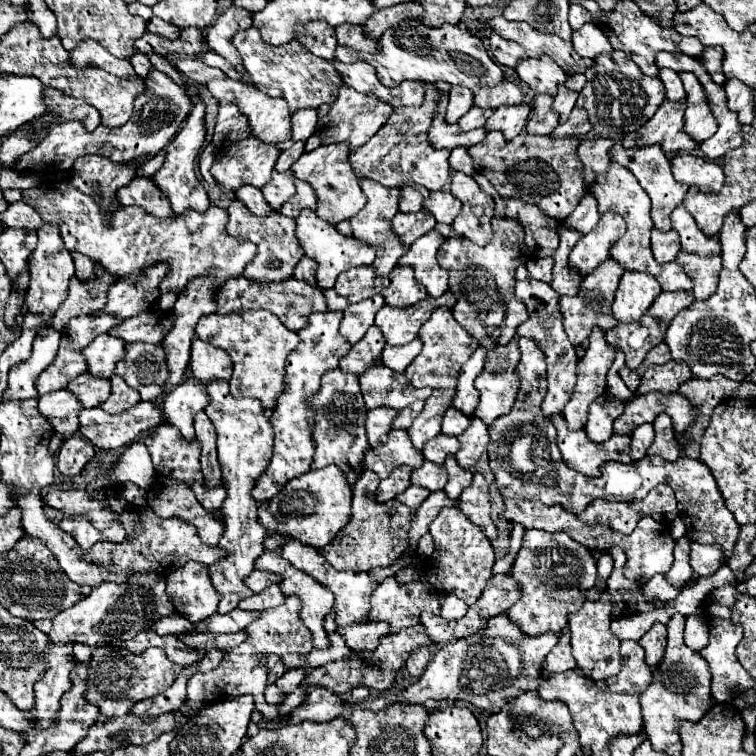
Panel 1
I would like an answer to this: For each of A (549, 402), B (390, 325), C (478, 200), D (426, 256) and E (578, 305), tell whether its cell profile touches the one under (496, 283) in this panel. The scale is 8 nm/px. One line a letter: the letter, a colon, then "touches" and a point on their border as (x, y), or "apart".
A: touches (525, 307)
B: touches (455, 296)
C: touches (474, 241)
D: touches (441, 265)
E: apart

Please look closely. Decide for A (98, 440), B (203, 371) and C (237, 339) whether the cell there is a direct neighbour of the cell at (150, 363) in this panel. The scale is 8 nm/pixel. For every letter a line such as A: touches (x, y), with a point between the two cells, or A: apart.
A: touches (149, 401)
B: apart
C: apart

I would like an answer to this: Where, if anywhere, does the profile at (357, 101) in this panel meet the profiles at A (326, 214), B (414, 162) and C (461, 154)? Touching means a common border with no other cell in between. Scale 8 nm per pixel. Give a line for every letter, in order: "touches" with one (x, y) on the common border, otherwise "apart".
A: touches (339, 141)
B: touches (376, 133)
C: apart

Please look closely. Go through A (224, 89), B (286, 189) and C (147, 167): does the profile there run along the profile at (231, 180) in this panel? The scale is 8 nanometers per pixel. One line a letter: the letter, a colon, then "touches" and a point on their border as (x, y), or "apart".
A: touches (262, 141)
B: touches (269, 180)
C: apart

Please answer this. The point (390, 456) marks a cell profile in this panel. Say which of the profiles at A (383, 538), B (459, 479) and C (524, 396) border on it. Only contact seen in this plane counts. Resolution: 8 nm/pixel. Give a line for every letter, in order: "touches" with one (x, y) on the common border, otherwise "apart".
A: touches (373, 471)
B: apart
C: apart

